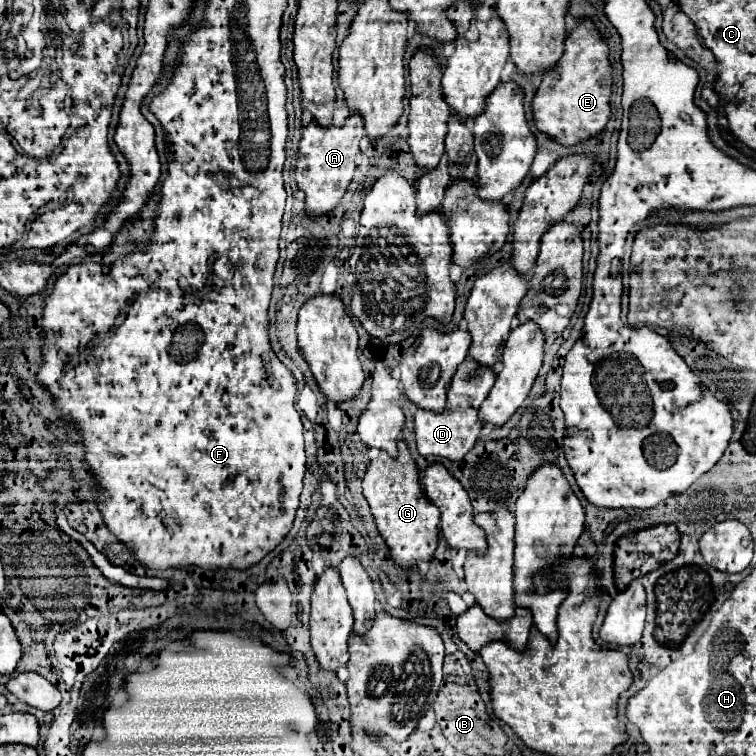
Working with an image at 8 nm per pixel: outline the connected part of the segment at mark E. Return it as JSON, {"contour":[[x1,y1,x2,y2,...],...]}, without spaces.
{"contour":[[586,19,576,25,572,35,568,35,564,55,558,65,542,75,542,85,532,101,534,125,540,133,548,135,564,147,598,137,610,119,610,93,612,73,608,45,596,31,594,23]]}

